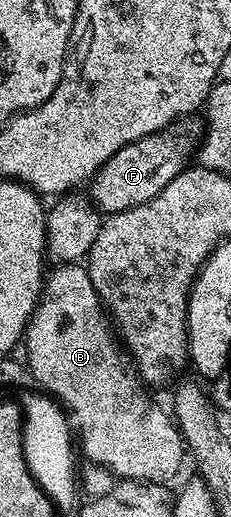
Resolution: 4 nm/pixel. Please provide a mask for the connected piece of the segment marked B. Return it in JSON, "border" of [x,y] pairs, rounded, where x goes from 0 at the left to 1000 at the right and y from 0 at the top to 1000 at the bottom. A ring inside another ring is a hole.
{"border":[[[286,507],[247,513],[238,520],[229,530],[221,524],[190,540],[173,580],[121,617],[121,636],[104,642],[95,677],[104,669],[108,681],[121,683],[117,710],[152,737],[173,747],[190,745],[186,752],[268,779],[325,838],[346,838],[338,863],[342,868],[346,863],[364,868],[364,886],[385,896],[450,901],[519,928],[584,928],[645,936],[723,934],[723,925],[745,925],[775,913],[779,892],[805,886],[797,851],[758,814],[714,795],[710,803],[641,772],[636,758],[619,754],[628,749],[615,745],[615,733],[589,721],[558,687],[528,675],[515,660],[485,662],[489,640],[381,532],[377,513]]]}

